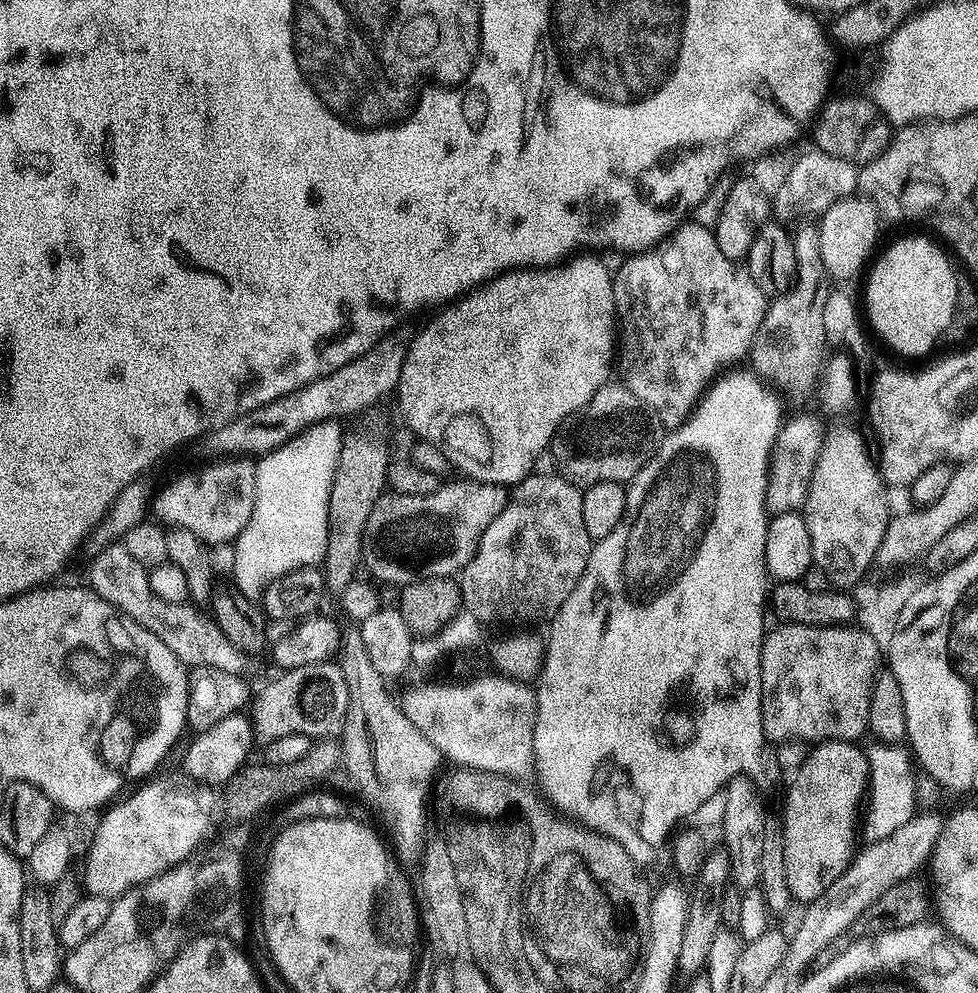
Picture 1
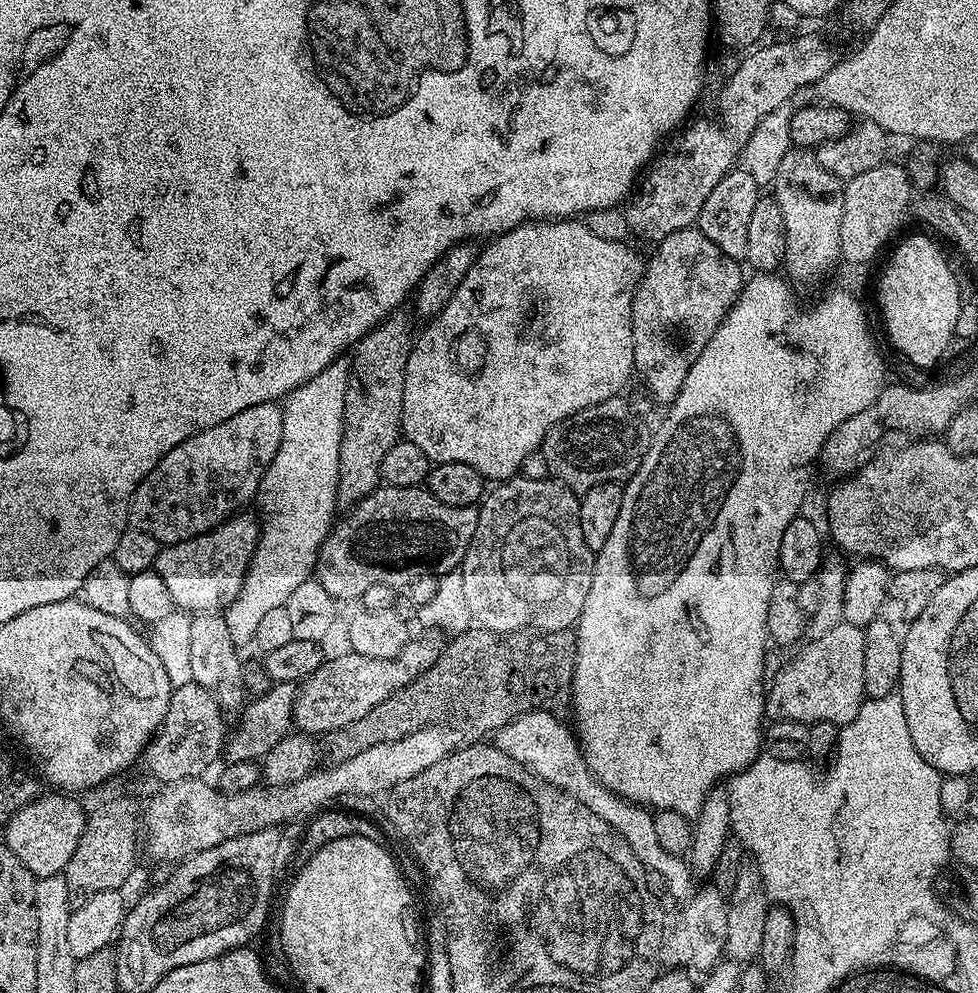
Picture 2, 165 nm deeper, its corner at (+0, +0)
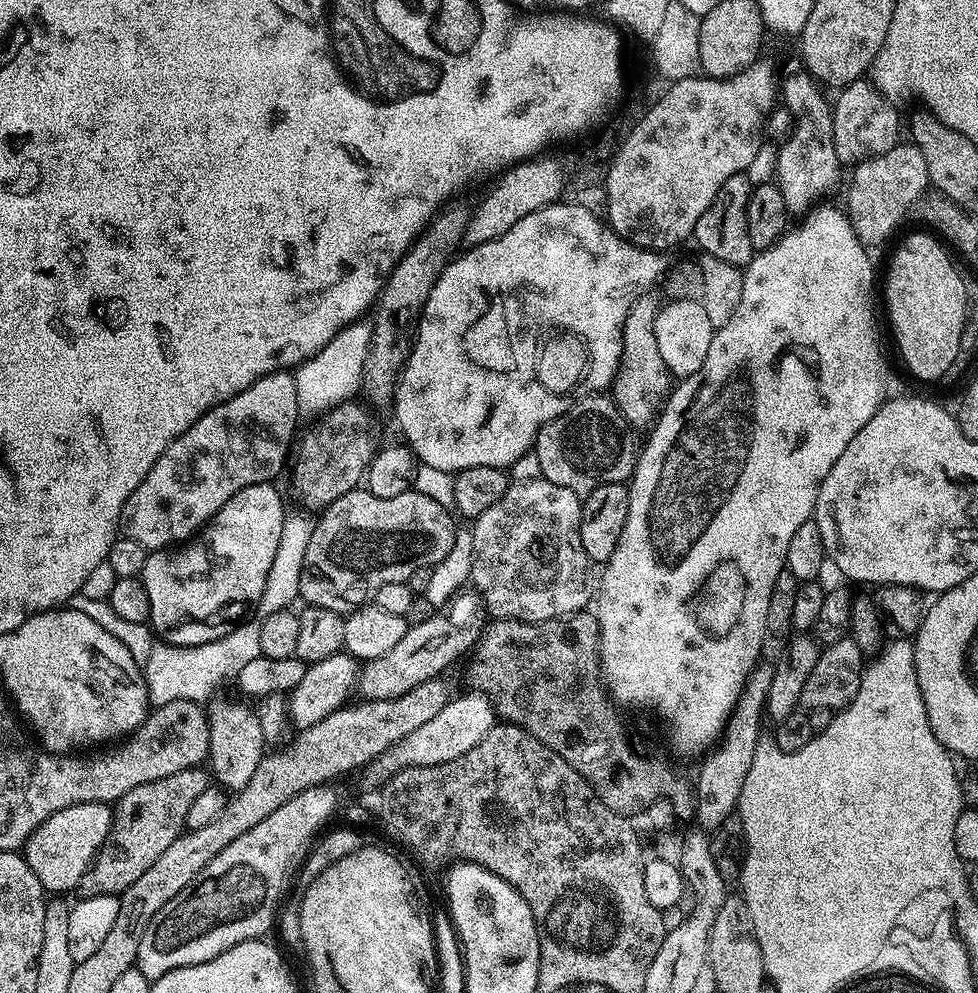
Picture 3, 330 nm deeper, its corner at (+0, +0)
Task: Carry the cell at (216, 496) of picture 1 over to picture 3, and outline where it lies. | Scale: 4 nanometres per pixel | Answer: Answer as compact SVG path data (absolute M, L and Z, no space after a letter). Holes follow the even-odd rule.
M288 370L266 374L262 378L258 378L258 382L246 386L246 390L242 390L242 394L238 394L234 398L230 398L221 404L215 404L205 416L199 416L199 418L196 419L194 426L190 426L190 430L186 430L186 434L179 436L179 438L163 452L158 458L158 462L154 462L150 474L146 474L146 478L142 478L138 490L134 490L130 494L130 498L126 498L126 506L120 515L123 535L127 537L127 539L138 542L141 546L149 550L163 550L173 546L180 546L193 539L193 537L211 521L212 517L218 514L218 510L222 510L222 506L226 506L226 502L230 502L230 498L234 498L234 494L238 494L238 490L242 490L246 486L267 484L275 481L277 479L275 476L278 475L283 468L285 471L286 465L290 460L290 449L293 447L294 437L298 432L296 423L298 423L300 419L302 419L302 413L298 406L298 386L296 385L296 377Z

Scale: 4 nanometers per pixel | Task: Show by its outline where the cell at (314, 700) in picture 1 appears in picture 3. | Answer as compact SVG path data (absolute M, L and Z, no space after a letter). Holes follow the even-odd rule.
M461 590L443 605L442 610L436 610L433 616L420 620L411 625L402 642L396 643L382 658L367 661L362 672L362 692L369 700L385 700L398 698L414 686L422 686L422 682L430 682L430 678L444 676L447 668L459 656L479 645L485 628L490 623L488 607L484 605L484 598L476 590Z

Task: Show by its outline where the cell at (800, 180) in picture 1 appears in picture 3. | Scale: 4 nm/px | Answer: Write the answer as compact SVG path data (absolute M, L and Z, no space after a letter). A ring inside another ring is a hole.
M861 78L839 89L832 105L834 118L834 150L841 165L855 166L878 154L886 154L902 140L902 116L896 113L891 99L885 96L871 79Z

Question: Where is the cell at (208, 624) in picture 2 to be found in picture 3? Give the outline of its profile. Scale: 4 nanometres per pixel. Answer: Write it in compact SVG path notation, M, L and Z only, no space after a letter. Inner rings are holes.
M215 704L211 705L213 708L210 708L208 712L210 746L208 747L207 763L212 764L210 772L215 783L221 789L237 794L247 787L250 778L254 778L254 772L264 761L266 745L262 734L262 722L253 709L251 712L250 709L238 704L233 708L227 708L224 704Z

